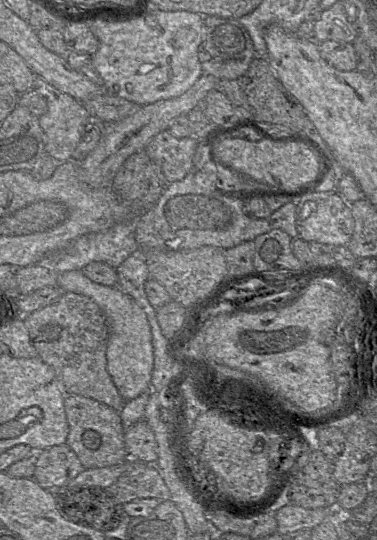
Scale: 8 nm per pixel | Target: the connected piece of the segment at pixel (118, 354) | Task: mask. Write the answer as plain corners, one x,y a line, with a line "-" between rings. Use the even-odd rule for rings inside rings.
70,270
58,275
57,286
65,292
74,292
89,297
103,311
107,320
107,370
120,395
132,400
150,389
154,365
152,333
146,313
119,288
91,281
81,270

